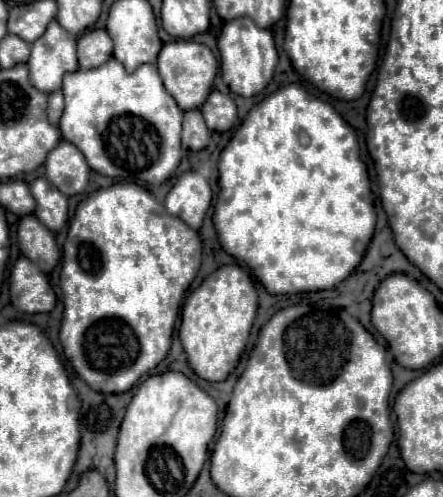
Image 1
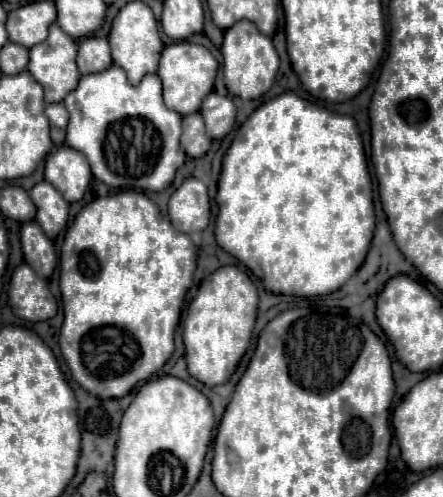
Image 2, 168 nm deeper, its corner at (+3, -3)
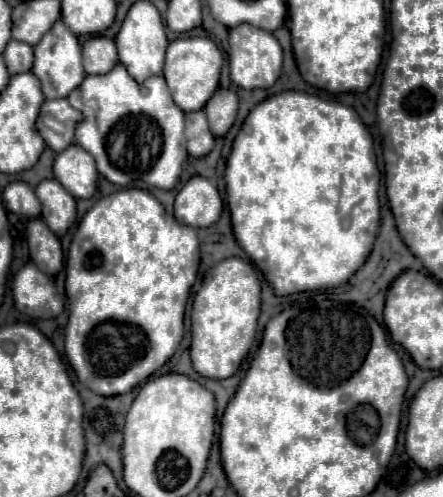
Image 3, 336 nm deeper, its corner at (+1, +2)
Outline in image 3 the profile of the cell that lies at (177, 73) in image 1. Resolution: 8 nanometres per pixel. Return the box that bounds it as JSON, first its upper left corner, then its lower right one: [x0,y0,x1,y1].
[164,37,224,113]

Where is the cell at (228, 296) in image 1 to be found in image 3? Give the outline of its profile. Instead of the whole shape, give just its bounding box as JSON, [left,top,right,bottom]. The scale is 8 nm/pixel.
[190,257,260,379]

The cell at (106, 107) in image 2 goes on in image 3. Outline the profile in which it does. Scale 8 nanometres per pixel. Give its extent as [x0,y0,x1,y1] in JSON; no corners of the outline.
[68,63,188,189]

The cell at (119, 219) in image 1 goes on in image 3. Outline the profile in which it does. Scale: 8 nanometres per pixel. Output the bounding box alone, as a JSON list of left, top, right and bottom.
[64,189,200,397]

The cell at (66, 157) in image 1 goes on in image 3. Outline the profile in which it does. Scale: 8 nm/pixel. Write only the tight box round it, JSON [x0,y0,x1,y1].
[54,143,98,199]

